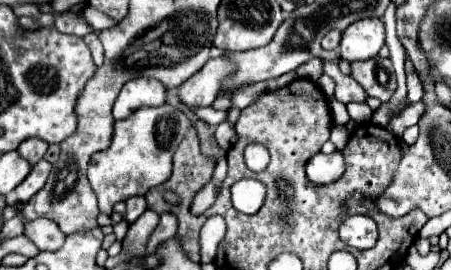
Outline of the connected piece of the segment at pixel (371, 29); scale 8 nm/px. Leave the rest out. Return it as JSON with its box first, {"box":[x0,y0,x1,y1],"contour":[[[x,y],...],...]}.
{"box":[340,18,384,62],"contour":[[[368,18],[350,24],[344,30],[340,42],[340,56],[348,62],[370,60],[378,56],[382,46],[384,46],[384,24],[380,18]]]}

